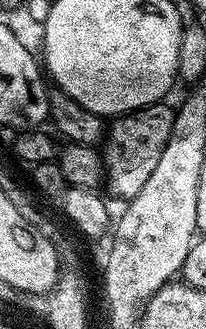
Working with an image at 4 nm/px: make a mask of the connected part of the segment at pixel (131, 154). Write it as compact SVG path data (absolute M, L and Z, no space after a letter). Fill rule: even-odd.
M157 103L117 117L107 126L106 140L102 145L102 164L106 189L108 185L114 196L130 199L142 191L142 186L150 180L154 167L158 167L158 159L162 159L166 139L170 139L170 131L174 128L175 114L173 106Z

